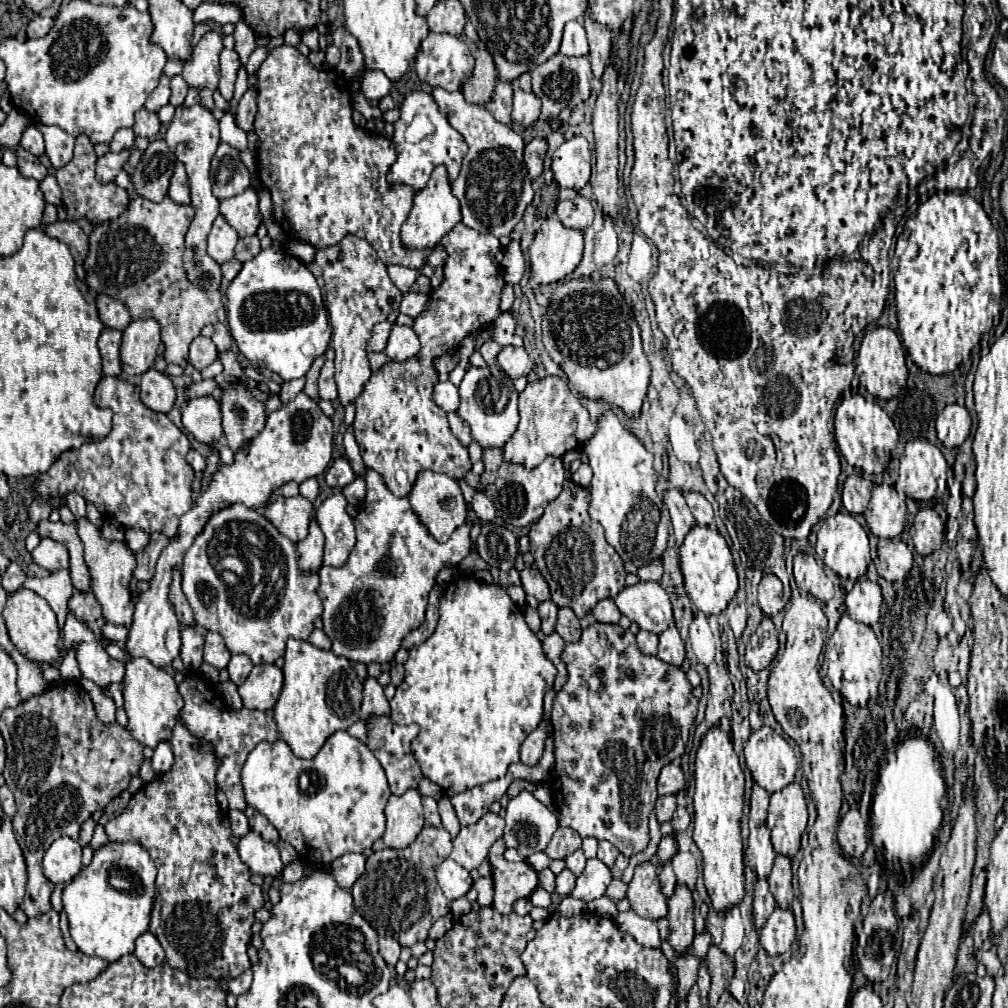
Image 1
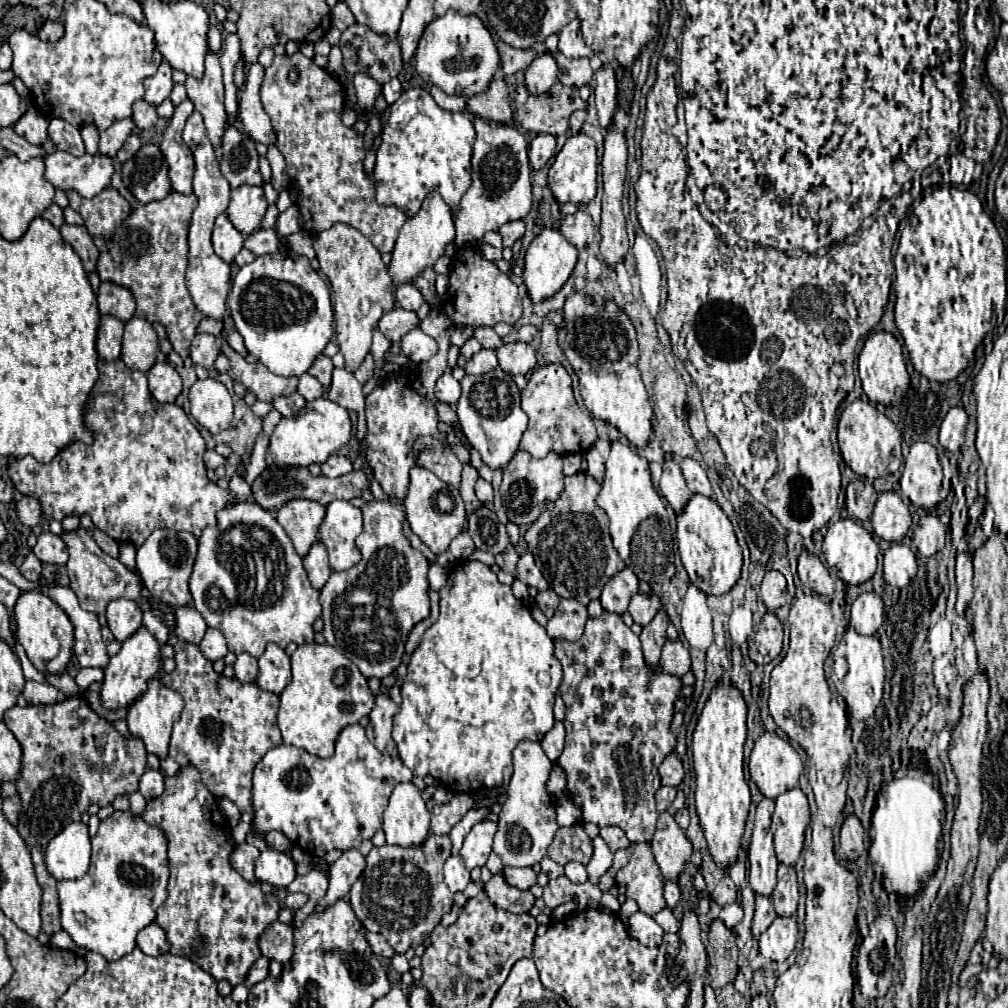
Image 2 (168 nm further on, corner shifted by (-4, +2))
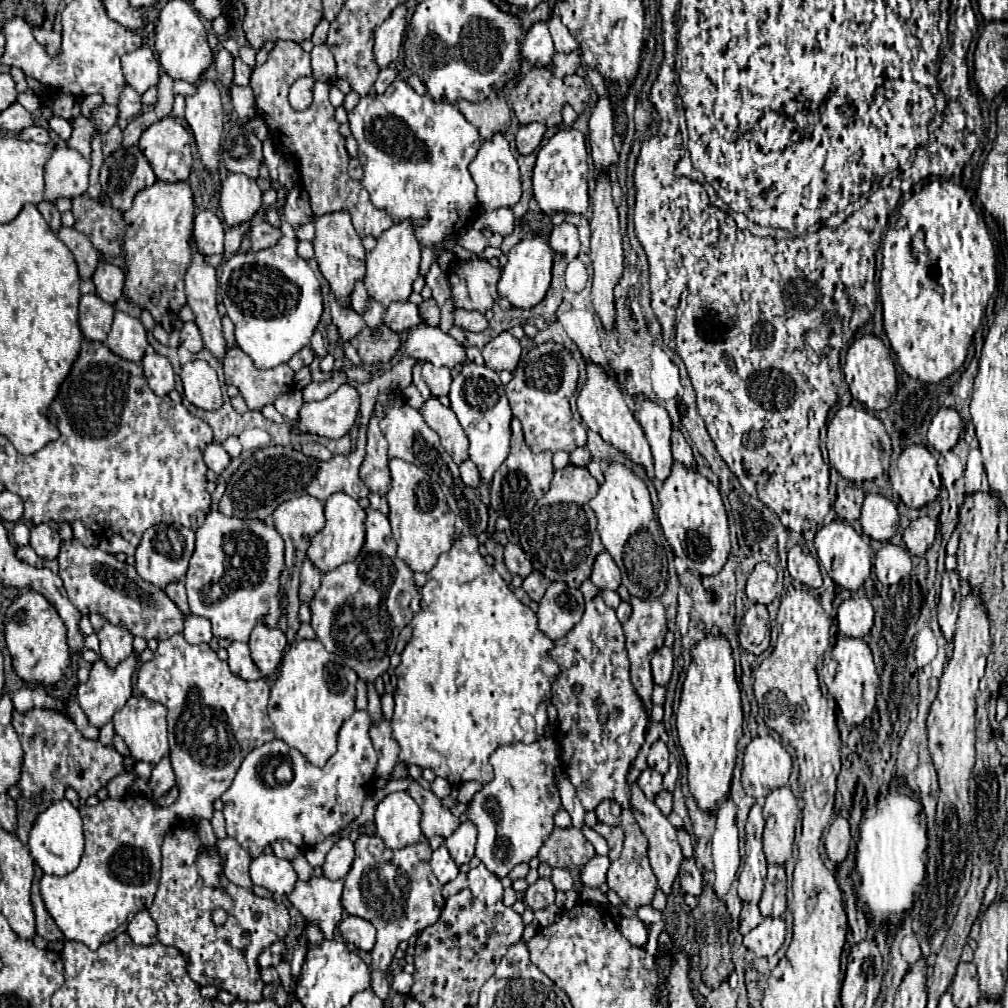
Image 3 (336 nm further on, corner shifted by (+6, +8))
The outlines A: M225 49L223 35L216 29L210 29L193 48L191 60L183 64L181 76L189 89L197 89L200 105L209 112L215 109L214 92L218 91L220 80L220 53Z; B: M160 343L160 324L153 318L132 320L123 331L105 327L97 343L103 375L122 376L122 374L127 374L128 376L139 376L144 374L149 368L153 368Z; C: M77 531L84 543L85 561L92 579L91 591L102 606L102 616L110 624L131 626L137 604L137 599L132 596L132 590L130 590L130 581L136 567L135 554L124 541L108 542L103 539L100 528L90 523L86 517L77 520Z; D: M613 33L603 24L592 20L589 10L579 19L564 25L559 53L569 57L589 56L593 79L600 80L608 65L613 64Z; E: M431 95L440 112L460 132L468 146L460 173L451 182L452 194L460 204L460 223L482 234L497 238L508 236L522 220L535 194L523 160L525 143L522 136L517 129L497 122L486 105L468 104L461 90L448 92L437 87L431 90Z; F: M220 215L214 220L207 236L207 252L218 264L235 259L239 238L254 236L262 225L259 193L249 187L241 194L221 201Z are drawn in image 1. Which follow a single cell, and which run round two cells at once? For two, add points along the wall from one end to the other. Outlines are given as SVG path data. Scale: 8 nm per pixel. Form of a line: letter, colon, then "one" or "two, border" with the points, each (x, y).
A: one
B: two, border (122, 331), (119, 347), (122, 373)
C: one
D: two, border (583, 20), (582, 24), (586, 34), (589, 55)
E: one
F: two, border (220, 215), (230, 226), (239, 237)

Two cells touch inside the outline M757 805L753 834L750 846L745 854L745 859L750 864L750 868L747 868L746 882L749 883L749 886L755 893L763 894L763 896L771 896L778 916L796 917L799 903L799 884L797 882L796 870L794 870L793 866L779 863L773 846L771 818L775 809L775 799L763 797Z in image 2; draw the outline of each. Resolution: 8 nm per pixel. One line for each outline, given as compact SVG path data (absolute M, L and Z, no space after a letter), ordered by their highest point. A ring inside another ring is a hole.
M763 797L757 805L753 834L745 854L745 859L750 864L746 882L755 893L771 896L776 887L779 865L771 833L775 799Z
M779 863L777 868L777 883L771 894L772 903L778 916L796 917L799 901L799 884L796 870L793 866Z

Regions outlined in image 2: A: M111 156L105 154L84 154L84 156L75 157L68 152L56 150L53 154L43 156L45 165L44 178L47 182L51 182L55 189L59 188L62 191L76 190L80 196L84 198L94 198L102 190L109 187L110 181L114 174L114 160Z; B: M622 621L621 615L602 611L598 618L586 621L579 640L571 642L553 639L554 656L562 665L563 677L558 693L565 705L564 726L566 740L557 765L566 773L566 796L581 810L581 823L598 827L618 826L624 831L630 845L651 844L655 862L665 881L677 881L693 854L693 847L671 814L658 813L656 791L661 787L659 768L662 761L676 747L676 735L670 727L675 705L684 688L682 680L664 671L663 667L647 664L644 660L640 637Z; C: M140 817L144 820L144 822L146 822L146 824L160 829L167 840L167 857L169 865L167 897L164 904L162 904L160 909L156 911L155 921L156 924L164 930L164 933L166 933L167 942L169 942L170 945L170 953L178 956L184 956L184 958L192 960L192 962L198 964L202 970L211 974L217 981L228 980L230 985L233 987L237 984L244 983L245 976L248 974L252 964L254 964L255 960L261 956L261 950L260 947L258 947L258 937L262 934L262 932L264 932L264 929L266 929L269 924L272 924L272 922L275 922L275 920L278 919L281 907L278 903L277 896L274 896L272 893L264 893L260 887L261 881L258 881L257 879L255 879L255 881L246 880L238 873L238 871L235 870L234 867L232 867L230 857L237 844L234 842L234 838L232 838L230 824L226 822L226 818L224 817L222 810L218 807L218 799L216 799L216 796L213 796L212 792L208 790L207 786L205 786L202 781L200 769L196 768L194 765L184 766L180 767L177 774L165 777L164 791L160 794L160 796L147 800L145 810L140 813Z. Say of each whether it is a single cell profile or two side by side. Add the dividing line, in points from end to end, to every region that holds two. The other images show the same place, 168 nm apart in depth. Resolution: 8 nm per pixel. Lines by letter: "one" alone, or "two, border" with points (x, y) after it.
A: one
B: two, border (659, 813), (656, 818), (655, 831), (649, 842)
C: one

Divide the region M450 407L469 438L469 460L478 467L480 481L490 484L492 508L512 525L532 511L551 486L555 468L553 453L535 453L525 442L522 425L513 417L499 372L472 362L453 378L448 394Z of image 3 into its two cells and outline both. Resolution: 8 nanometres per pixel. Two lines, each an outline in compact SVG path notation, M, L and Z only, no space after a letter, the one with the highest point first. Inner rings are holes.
M472 362L463 366L453 378L448 394L450 407L469 438L469 460L478 467L480 481L491 484L493 474L505 463L510 453L511 420L513 413L499 372Z
M512 417L510 453L506 457L505 463L493 474L490 484L492 508L498 516L504 516L510 520L512 525L518 524L528 512L532 511L536 502L548 492L554 471L553 453L548 451L532 452L525 442L521 423L517 417Z

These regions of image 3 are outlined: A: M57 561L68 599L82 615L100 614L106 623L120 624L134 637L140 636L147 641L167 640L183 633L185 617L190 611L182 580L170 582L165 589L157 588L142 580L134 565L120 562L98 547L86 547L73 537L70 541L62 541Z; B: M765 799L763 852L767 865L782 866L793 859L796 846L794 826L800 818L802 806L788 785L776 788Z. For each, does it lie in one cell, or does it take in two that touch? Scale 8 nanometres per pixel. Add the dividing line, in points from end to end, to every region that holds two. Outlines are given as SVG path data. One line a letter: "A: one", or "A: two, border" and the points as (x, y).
A: two, border (165, 589), (166, 594), (186, 615)
B: one

